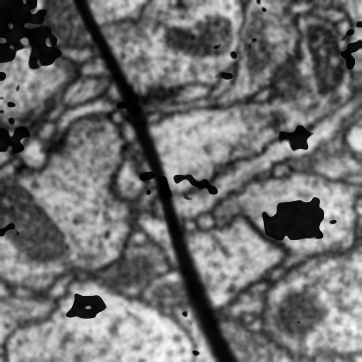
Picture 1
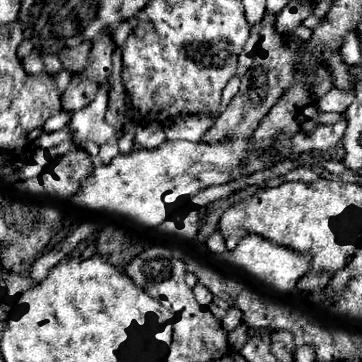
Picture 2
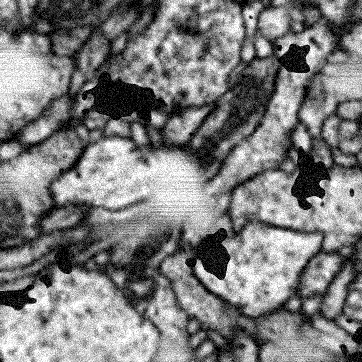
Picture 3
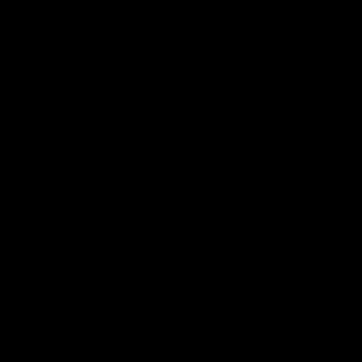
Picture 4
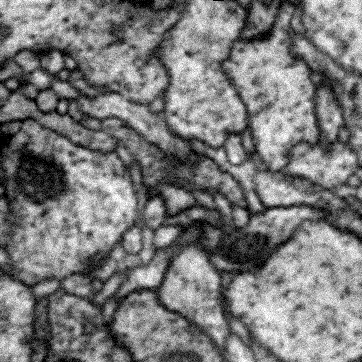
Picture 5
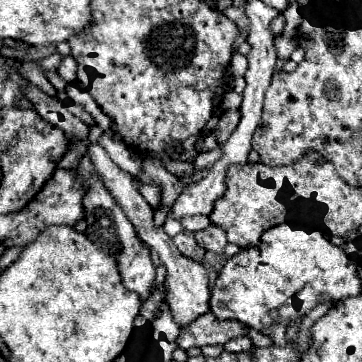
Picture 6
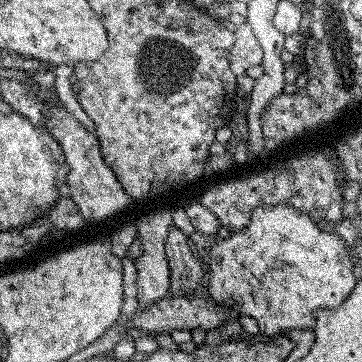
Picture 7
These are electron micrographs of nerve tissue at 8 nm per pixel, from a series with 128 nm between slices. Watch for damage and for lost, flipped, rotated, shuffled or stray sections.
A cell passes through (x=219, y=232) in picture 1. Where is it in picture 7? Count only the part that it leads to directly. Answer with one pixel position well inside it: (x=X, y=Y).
(x=285, y=268)

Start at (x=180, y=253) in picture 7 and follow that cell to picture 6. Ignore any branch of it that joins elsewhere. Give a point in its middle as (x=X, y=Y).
(x=186, y=242)

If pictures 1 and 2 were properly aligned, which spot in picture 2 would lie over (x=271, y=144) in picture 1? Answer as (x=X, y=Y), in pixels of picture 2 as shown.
(x=281, y=154)

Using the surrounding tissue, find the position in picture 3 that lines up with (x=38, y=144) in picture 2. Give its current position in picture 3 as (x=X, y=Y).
(x=47, y=120)

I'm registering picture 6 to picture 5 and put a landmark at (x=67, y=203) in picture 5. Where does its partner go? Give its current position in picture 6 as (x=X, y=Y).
(x=156, y=68)

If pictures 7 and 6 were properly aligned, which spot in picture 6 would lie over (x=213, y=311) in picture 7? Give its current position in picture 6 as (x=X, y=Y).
(x=219, y=325)

